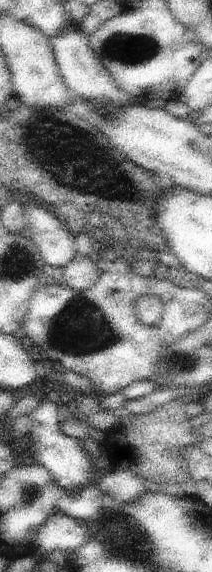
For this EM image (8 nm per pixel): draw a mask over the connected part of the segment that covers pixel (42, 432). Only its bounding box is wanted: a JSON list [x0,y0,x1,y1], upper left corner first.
[28,398,92,492]

